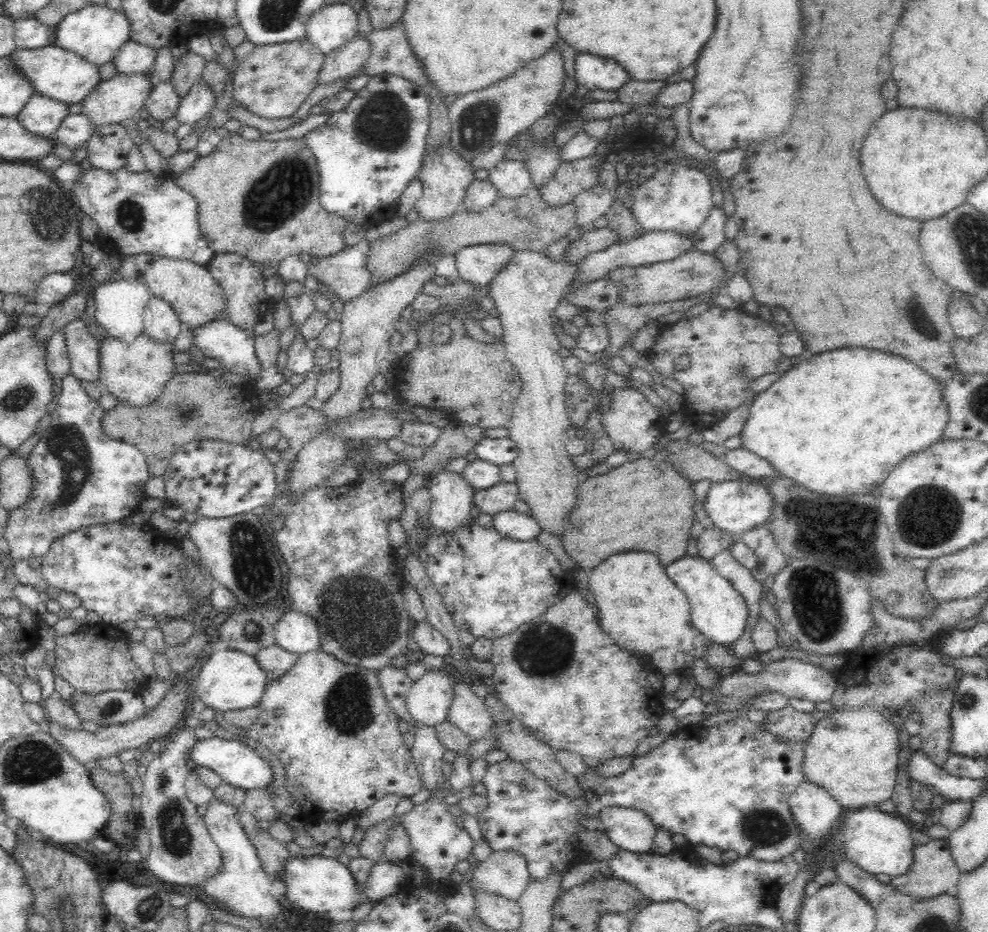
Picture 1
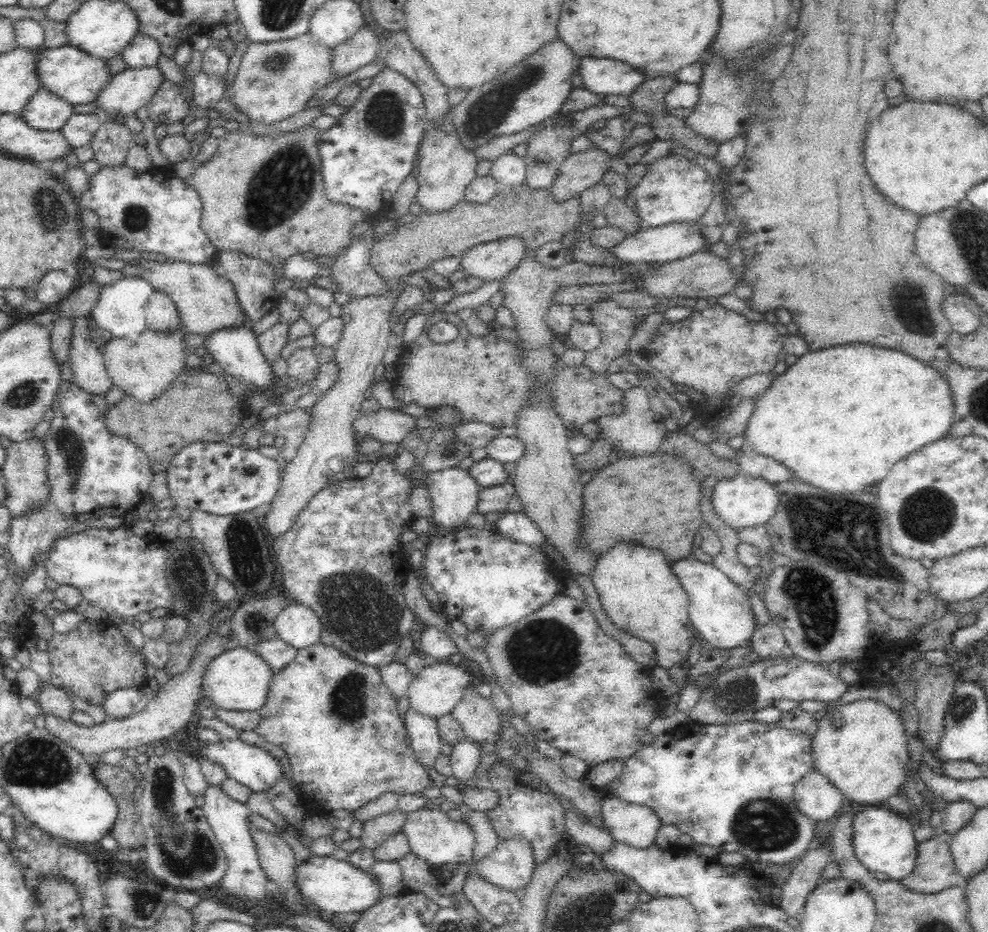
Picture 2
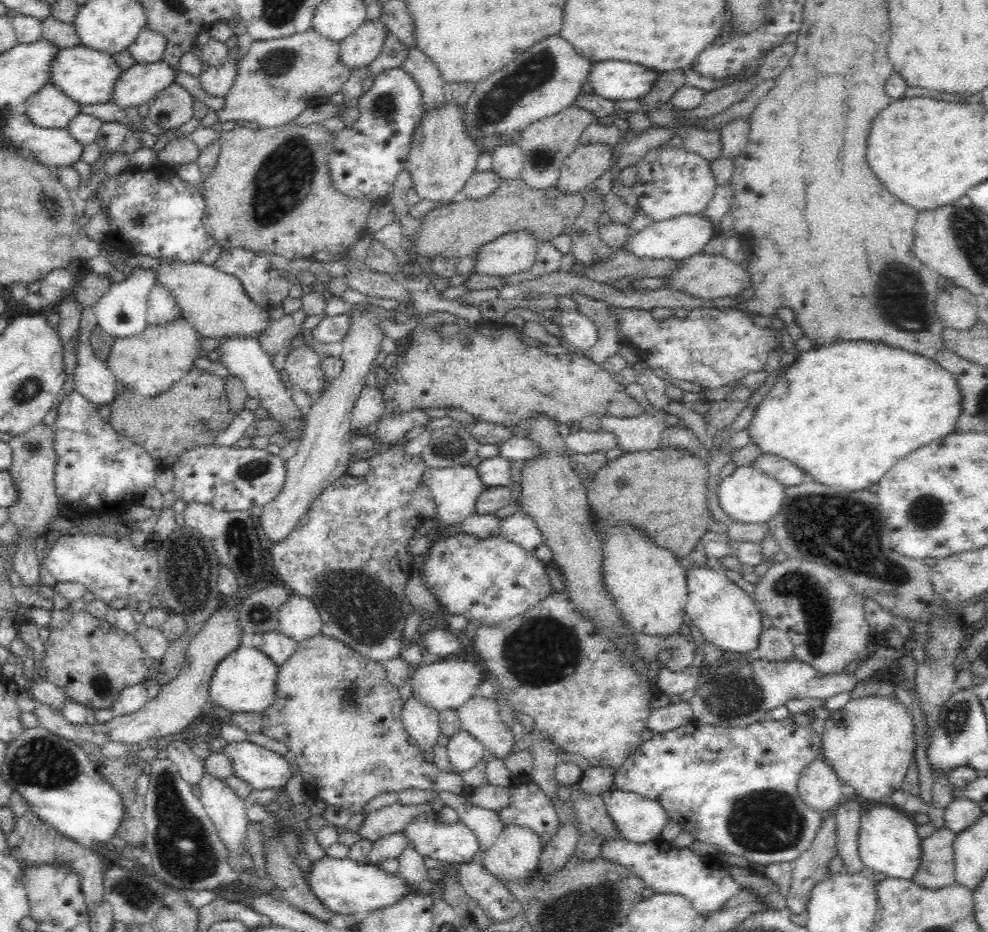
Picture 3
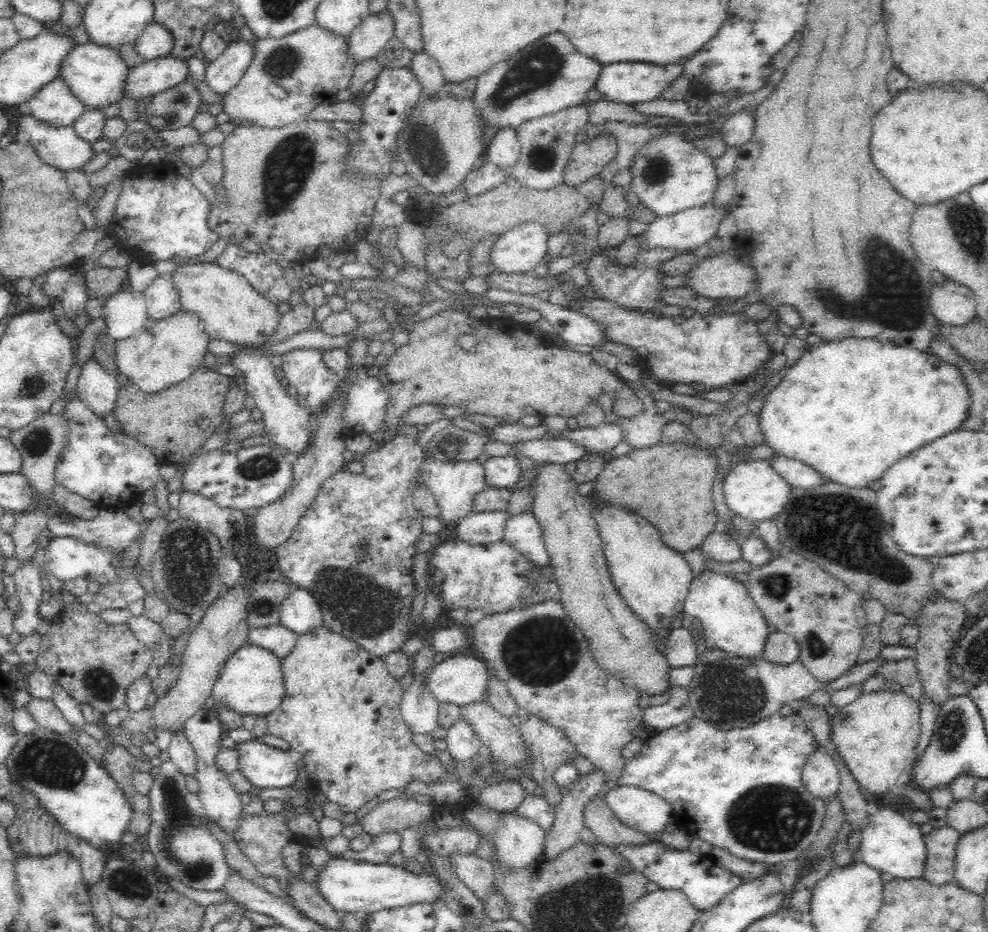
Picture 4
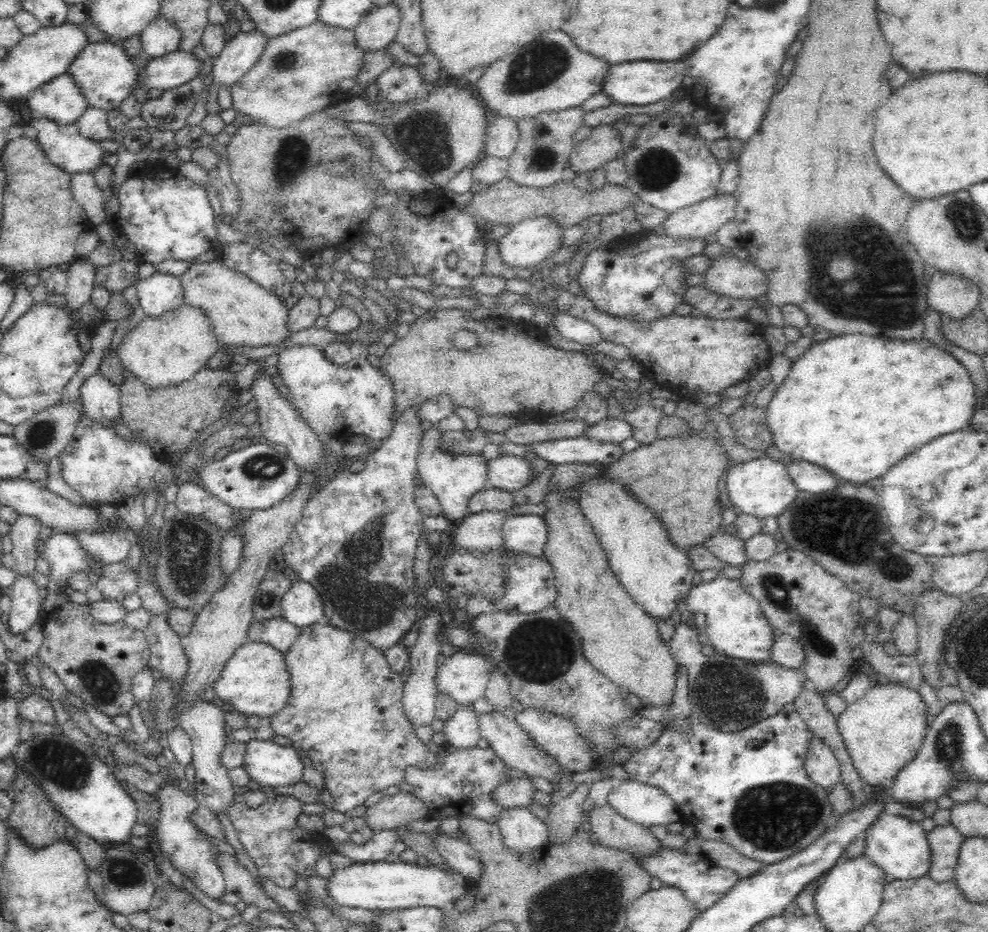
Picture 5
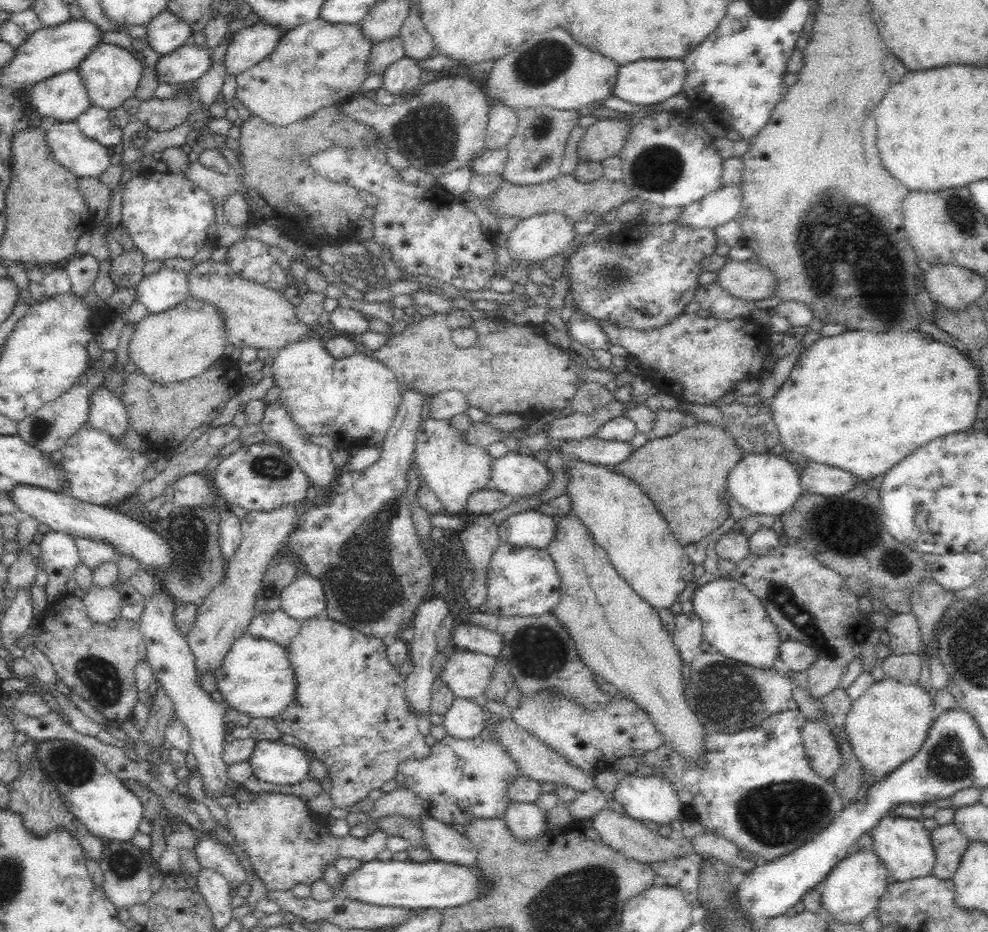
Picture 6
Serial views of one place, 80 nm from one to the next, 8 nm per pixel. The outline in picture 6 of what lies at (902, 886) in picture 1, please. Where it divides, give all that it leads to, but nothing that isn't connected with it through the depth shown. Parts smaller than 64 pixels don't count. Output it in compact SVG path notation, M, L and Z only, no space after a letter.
M953 823L938 825L929 832L929 836L935 851L932 875L940 880L952 879L971 841Z

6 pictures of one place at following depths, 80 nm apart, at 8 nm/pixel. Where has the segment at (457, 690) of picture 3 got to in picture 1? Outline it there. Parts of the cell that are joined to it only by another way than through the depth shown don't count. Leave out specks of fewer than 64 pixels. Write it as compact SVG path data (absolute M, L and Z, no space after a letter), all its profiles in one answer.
M427 670L417 681L413 681L406 696L406 710L410 713L411 722L422 723L435 727L447 720L447 712L454 696L452 684L459 682L452 672L448 670Z

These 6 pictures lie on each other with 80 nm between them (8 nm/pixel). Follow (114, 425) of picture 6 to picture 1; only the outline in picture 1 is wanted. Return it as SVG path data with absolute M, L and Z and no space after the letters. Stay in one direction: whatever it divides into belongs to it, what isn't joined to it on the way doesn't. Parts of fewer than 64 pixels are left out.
M80 318L69 322L62 330L66 338L71 375L76 379L97 382L100 371L99 343Z

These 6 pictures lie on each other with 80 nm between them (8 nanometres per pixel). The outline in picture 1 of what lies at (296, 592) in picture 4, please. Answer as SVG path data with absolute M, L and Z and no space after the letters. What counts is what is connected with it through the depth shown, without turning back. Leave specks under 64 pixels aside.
M286 610L275 626L275 644L300 656L305 652L320 651L318 624L307 614Z

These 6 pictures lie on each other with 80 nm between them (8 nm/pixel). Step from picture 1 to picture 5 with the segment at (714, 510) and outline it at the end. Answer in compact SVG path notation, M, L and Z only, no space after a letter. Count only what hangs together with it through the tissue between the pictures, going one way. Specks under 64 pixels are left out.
M767 456L742 463L731 464L726 476L726 490L738 514L749 514L761 518L777 517L796 496L797 487L792 483L787 468L780 460Z

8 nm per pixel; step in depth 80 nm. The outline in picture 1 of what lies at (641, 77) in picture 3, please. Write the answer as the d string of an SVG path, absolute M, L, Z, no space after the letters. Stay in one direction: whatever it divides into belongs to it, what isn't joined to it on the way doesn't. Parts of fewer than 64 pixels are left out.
M576 51L574 62L574 76L581 89L614 91L630 81L628 73L614 60Z

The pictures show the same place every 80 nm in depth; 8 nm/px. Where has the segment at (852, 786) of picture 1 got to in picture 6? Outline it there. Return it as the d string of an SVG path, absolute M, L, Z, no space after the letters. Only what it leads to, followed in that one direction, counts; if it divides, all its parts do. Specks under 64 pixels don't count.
M885 676L851 702L841 730L844 730L846 742L850 743L862 772L879 779L895 771L920 750L937 713L939 709L933 704L933 697L919 685L905 685Z

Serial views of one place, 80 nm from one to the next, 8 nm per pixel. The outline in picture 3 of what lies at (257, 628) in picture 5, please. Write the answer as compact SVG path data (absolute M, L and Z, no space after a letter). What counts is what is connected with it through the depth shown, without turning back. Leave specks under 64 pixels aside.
M275 631L248 636L248 643L264 652L276 666L283 665L296 651L297 642Z

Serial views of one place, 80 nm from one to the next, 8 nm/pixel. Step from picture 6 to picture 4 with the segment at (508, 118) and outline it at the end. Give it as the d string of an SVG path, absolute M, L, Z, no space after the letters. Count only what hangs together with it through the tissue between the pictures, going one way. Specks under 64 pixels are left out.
M502 128L494 134L494 139L487 148L487 158L492 164L512 175L511 170L521 155L521 144L514 128Z

